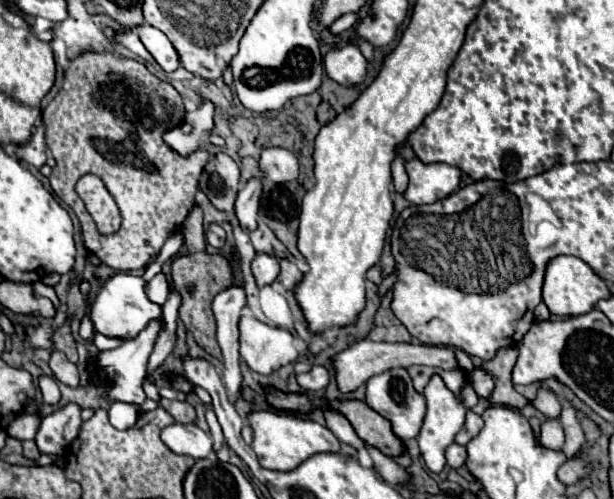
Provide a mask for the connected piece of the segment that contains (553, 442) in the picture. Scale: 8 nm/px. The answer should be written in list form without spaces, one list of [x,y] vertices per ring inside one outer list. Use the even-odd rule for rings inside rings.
[[[551,418],[543,420],[543,424],[541,424],[541,436],[539,436],[539,440],[541,440],[541,444],[543,444],[545,448],[559,450],[559,448],[563,446],[563,442],[565,442],[565,438],[563,438],[563,426],[561,426],[561,422],[559,422],[559,420],[551,420]]]

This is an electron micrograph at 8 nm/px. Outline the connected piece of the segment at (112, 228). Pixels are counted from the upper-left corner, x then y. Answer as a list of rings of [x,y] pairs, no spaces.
[[[85,174],[77,182],[77,194],[85,202],[101,234],[113,234],[121,228],[121,212],[115,198],[95,174]]]

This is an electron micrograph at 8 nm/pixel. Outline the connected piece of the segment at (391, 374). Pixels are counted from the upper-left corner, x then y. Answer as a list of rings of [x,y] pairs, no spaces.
[[[391,368],[383,374],[377,374],[367,380],[367,400],[365,400],[375,412],[379,412],[383,418],[391,420],[393,432],[401,440],[415,438],[421,430],[423,418],[425,418],[425,396],[419,394],[413,388],[413,380],[407,372],[407,368]]]

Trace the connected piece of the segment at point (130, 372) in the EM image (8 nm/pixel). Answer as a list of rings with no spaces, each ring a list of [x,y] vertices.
[[[149,324],[147,332],[141,332],[135,340],[125,340],[119,348],[115,350],[107,350],[107,352],[99,352],[95,358],[95,376],[105,380],[107,384],[103,384],[105,392],[103,398],[113,404],[113,402],[127,402],[127,404],[143,404],[143,400],[147,398],[143,392],[143,378],[145,378],[145,368],[147,368],[147,360],[149,354],[153,352],[153,344],[155,338],[159,334],[159,324]]]

